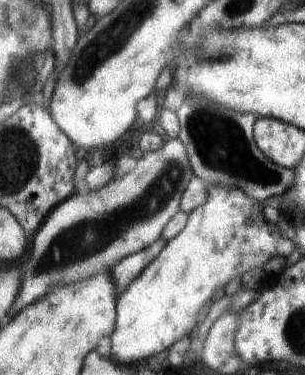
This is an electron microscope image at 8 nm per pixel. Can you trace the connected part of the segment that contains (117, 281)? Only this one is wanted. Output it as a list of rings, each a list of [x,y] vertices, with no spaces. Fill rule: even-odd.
[[[160,238],[158,241],[152,243],[151,246],[148,246],[146,250],[124,258],[110,271],[110,277],[114,280],[117,304],[120,296],[123,295],[128,286],[144,271],[144,268],[150,265],[152,260],[160,254],[164,245],[166,245],[166,239]]]

